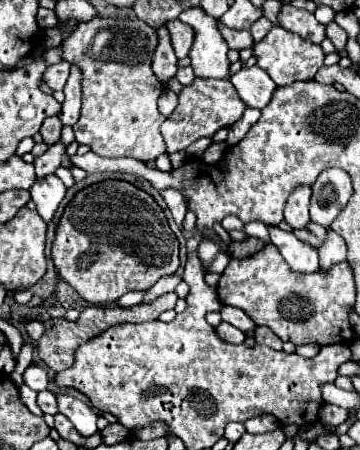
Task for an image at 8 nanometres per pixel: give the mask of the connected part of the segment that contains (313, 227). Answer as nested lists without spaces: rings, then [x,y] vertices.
[[[309,223],[309,229],[303,229],[303,231],[293,231],[297,237],[301,237],[301,241],[313,245],[315,249],[319,249],[323,243],[325,243],[325,237],[327,237],[327,229],[323,225],[317,225],[317,223]]]

